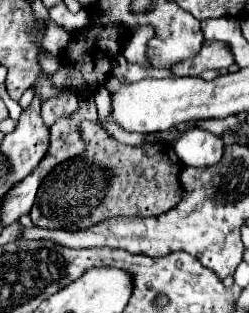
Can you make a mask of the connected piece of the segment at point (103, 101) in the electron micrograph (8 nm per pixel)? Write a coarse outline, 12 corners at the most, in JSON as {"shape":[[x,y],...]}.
{"shape":[[105,87],[97,89],[93,95],[99,117],[103,119],[107,115],[109,103],[111,103]]}

